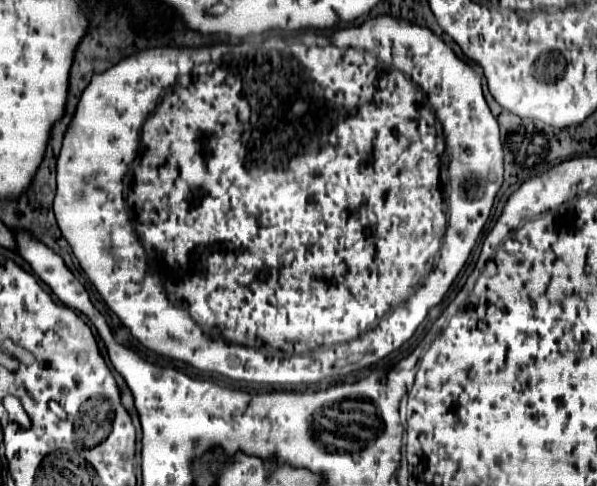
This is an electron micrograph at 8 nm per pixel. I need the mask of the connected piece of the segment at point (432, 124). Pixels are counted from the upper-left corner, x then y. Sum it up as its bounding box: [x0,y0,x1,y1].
[54,16,502,384]

